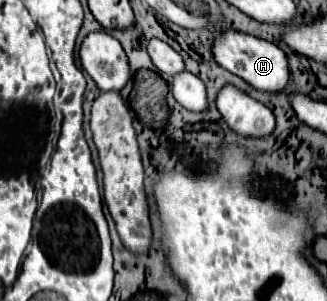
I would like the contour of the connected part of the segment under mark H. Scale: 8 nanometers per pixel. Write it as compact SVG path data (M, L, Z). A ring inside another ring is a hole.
M229 29L229 31L223 31L223 35L219 39L215 39L213 55L215 55L215 61L221 67L239 75L241 79L245 79L257 91L283 93L293 83L293 75L291 75L291 69L289 69L287 55L275 43L269 43L265 39L257 39L257 37Z

